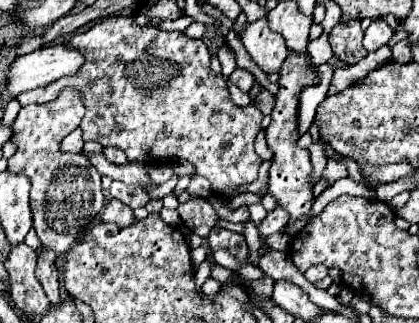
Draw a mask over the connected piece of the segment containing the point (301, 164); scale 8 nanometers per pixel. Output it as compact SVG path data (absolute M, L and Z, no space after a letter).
M289 53L281 67L281 79L279 79L279 93L275 97L275 107L271 113L271 125L267 127L267 145L273 151L273 165L269 169L269 195L277 201L277 205L285 211L289 211L289 223L285 227L285 233L289 225L293 225L297 219L309 215L313 207L313 181L311 181L311 157L309 151L295 147L295 141L299 139L297 133L297 103L299 93L305 85L313 83L313 67L309 65L309 55L295 55Z

